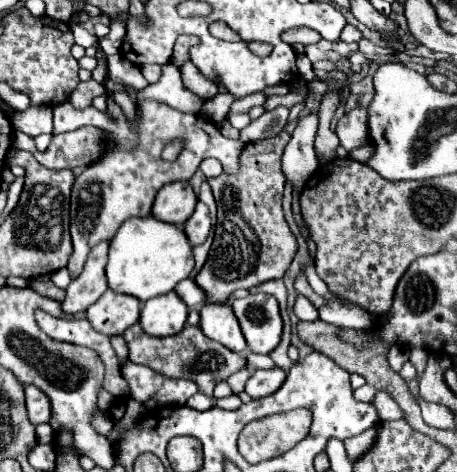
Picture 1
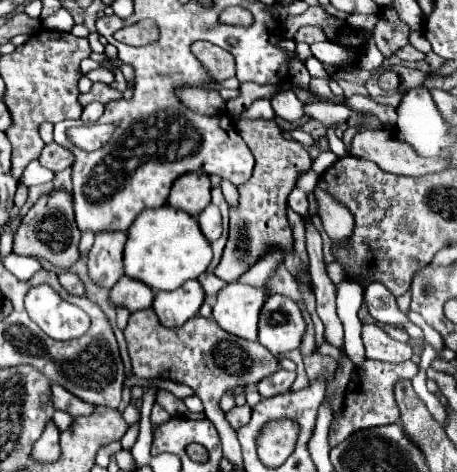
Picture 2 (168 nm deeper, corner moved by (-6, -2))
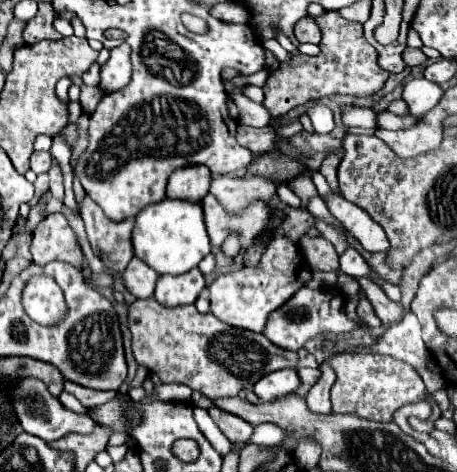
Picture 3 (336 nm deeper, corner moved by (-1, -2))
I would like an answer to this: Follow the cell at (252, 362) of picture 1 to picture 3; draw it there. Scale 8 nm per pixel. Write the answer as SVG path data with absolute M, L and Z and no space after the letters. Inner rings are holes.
M297 368L299 372L299 379L301 384L296 390L296 394L303 395L306 394L313 386L317 384L317 380L321 378L321 370L313 370L313 368Z

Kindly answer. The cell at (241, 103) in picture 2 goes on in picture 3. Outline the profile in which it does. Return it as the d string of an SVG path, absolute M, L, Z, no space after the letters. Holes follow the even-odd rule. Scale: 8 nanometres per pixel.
M325 12L323 16L313 19L321 29L321 52L317 56L303 56L293 52L289 62L281 62L279 68L269 74L263 86L263 106L269 110L271 118L285 116L289 110L309 100L319 100L333 94L373 96L385 86L389 78L389 72L381 70L377 64L377 50L365 40L363 26L359 22L345 20L339 12Z

